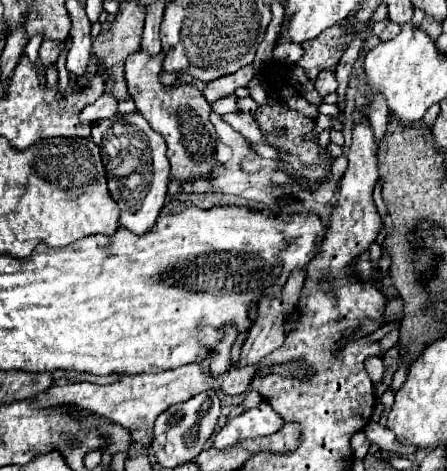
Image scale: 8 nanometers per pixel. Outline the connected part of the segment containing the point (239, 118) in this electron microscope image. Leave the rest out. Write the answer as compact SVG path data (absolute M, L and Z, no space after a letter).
M226 113L222 115L222 119L232 125L240 135L244 135L250 143L266 143L260 135L260 127L256 125L254 117L248 113Z

